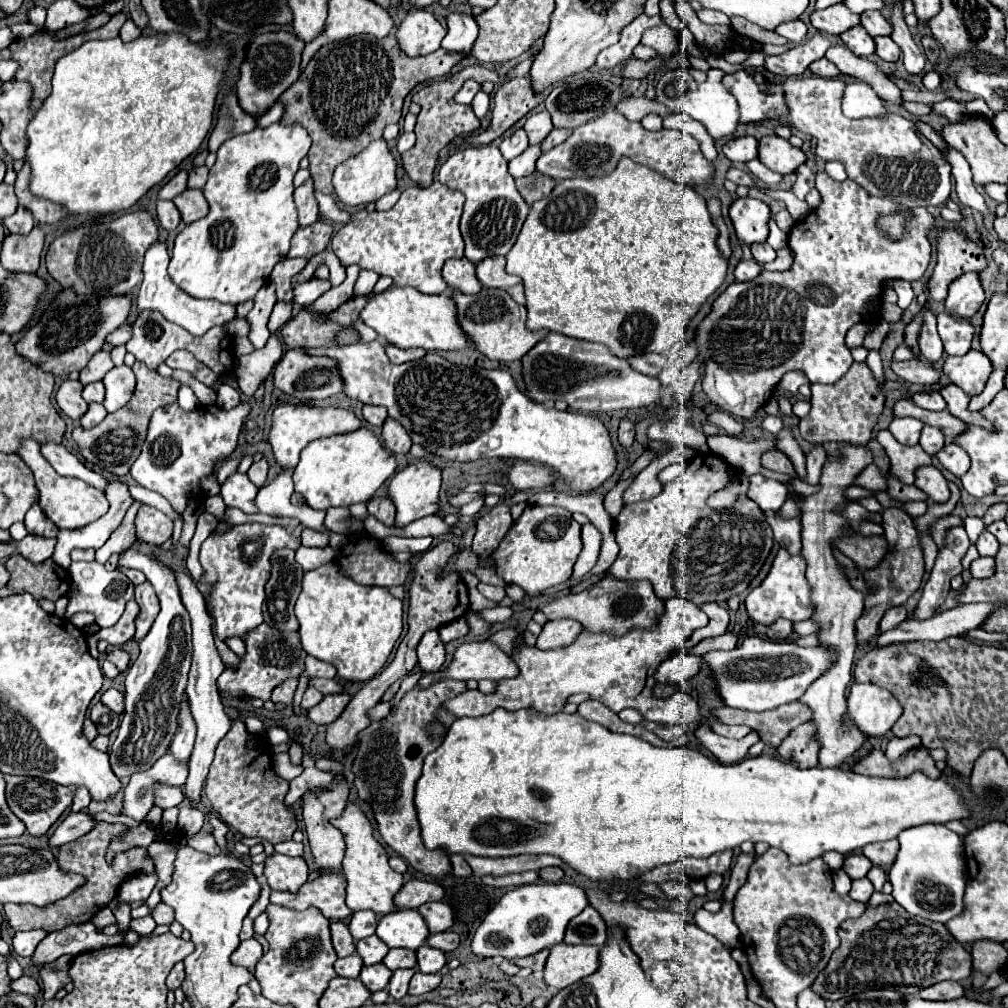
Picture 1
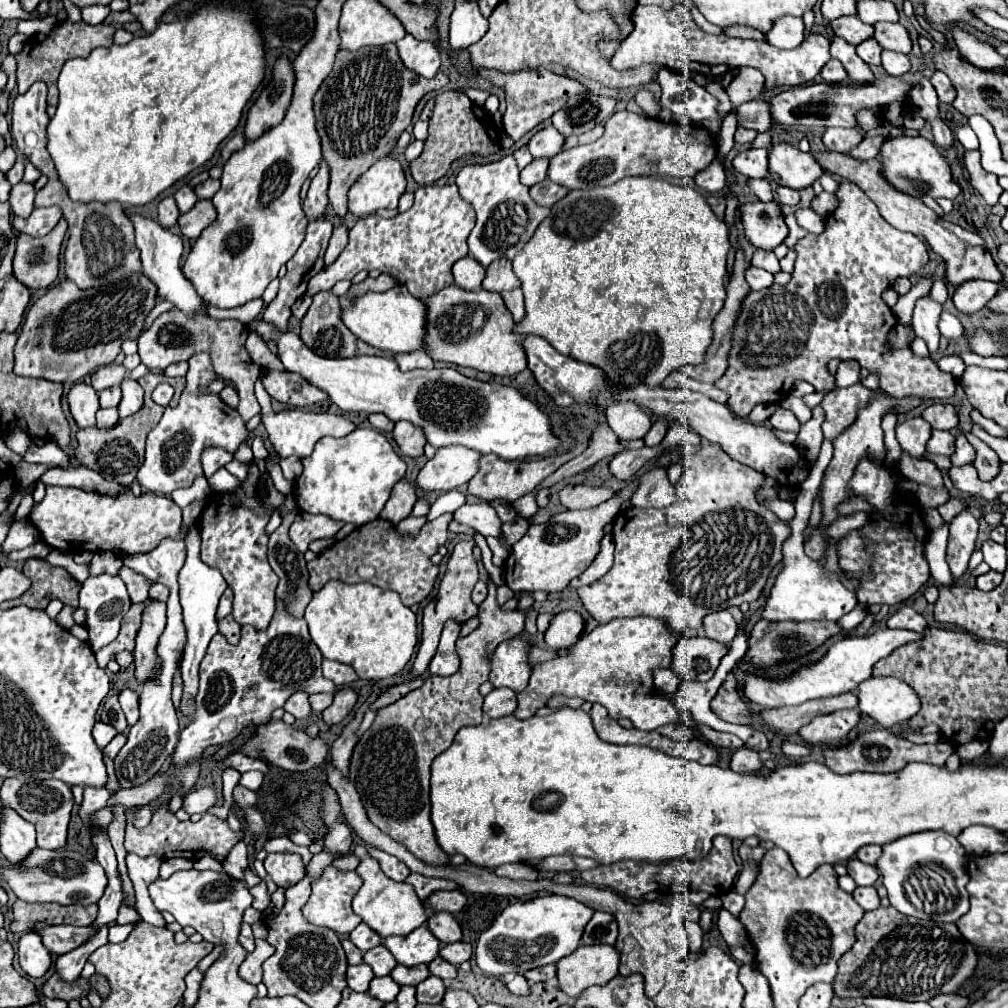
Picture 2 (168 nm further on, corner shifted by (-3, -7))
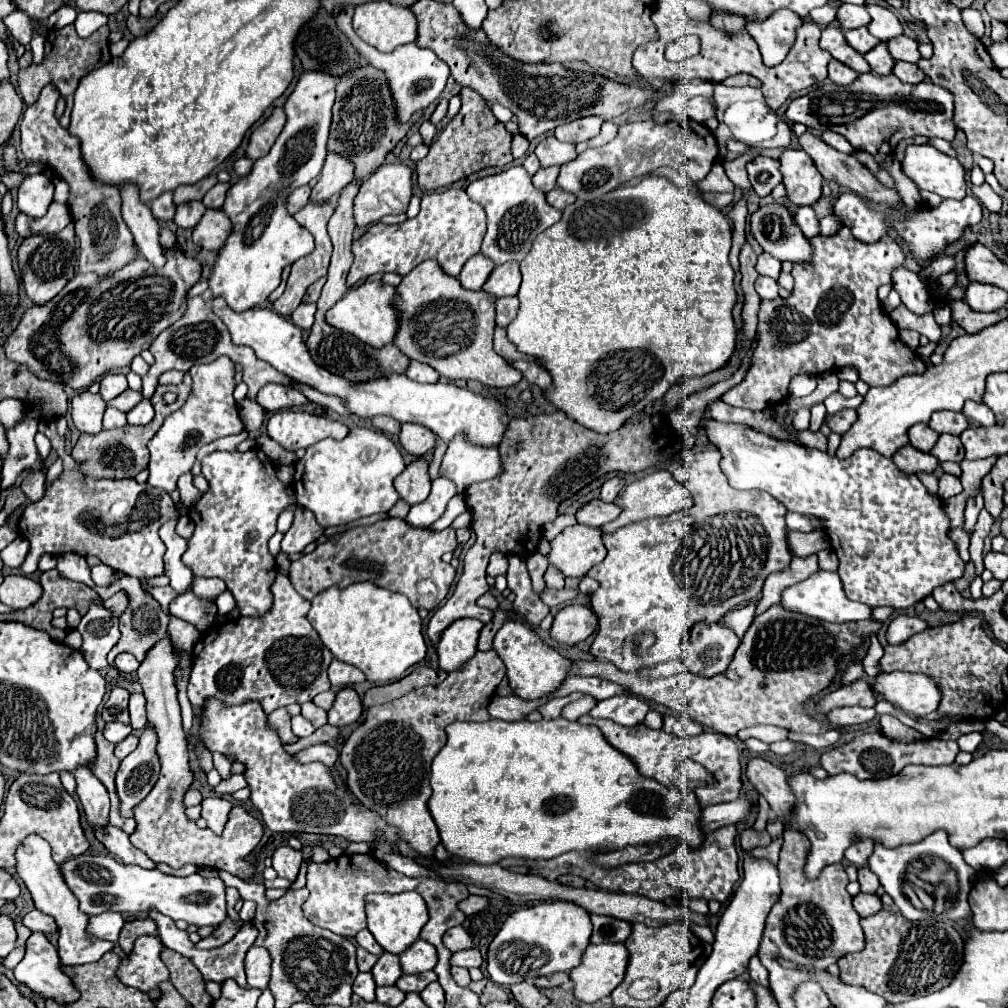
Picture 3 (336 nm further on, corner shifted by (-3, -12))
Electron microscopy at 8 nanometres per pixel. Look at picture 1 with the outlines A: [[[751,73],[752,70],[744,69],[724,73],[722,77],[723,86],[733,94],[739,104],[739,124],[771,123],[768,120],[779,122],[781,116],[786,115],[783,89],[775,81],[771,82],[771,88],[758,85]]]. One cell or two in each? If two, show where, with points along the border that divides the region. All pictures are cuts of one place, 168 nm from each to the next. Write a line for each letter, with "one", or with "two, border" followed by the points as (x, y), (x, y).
A: one

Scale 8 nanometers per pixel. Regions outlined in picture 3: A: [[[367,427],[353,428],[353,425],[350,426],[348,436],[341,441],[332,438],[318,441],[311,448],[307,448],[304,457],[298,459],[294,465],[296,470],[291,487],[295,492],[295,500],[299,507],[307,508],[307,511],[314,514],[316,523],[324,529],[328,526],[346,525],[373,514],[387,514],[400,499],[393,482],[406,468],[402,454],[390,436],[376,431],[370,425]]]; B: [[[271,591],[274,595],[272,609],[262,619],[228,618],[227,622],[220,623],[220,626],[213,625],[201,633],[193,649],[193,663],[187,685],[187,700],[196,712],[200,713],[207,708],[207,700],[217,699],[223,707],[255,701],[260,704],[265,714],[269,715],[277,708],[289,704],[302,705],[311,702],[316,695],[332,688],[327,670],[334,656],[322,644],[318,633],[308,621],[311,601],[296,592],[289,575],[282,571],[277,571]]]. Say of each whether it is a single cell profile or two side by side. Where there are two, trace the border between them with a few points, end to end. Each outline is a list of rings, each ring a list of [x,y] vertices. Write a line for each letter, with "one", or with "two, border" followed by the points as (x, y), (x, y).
A: one
B: one

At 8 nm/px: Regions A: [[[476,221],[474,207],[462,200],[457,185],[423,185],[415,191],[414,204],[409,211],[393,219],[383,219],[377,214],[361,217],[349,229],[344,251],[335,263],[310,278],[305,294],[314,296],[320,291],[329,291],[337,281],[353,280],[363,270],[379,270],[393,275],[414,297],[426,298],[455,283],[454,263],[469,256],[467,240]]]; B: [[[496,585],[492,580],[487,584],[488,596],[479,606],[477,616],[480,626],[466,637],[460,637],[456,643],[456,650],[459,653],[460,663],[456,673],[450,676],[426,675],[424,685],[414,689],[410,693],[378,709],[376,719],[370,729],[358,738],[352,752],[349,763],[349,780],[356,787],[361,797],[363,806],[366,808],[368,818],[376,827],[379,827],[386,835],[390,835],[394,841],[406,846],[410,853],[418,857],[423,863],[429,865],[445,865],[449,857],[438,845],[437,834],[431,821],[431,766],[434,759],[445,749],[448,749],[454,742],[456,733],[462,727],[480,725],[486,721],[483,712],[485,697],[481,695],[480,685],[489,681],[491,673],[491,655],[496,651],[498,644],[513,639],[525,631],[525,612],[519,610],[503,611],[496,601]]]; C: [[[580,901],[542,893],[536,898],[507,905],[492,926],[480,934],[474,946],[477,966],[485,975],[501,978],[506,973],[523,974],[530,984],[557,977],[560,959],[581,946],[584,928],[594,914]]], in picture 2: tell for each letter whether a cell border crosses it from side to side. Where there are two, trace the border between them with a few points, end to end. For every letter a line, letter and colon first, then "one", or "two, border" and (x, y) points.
A: one
B: one
C: two, border (556, 964), (545, 964), (532, 968), (523, 974)

